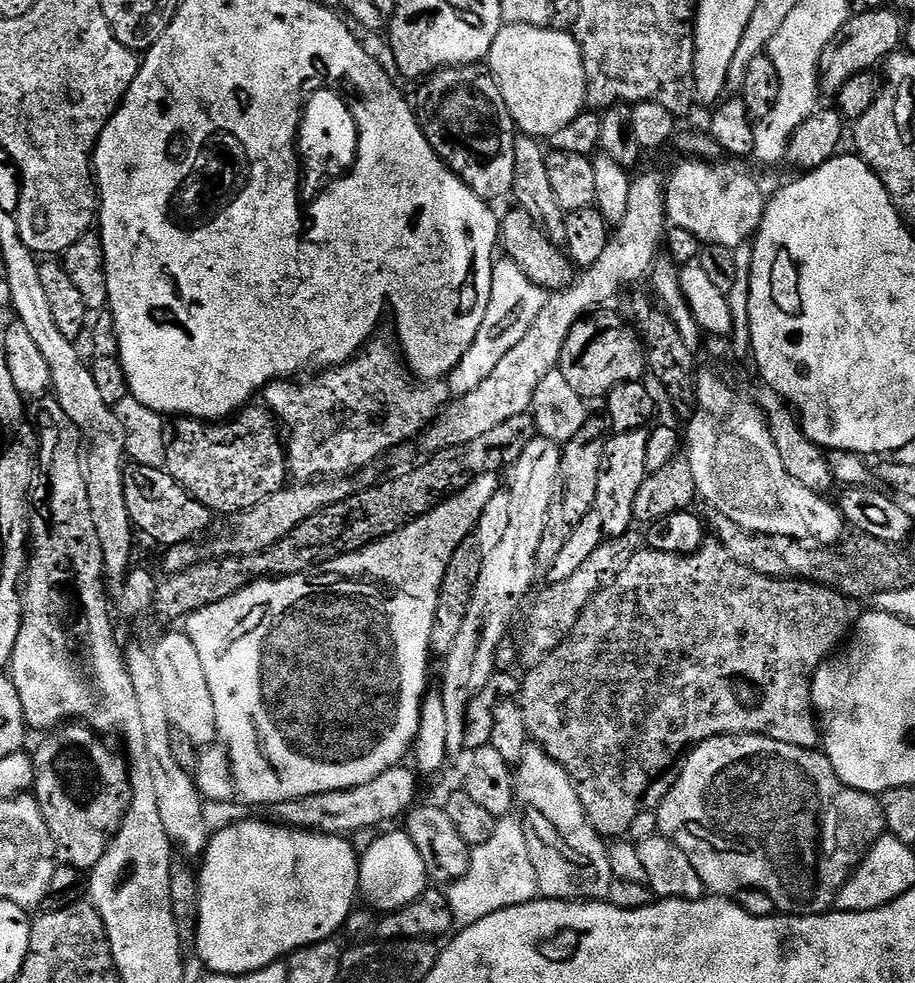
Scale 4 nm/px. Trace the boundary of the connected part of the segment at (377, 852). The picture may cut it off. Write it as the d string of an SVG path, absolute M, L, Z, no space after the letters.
M407 831L388 832L380 836L368 849L363 849L360 863L360 891L369 909L377 913L387 914L397 912L400 908L410 906L420 899L430 888L430 869L428 864L418 854L418 846L408 837Z

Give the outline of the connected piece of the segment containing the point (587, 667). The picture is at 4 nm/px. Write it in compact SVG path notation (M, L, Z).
M719 542L705 543L693 556L679 556L665 552L641 550L618 574L616 581L606 586L594 596L586 610L578 618L574 630L545 658L537 668L531 669L523 677L520 685L518 703L522 718L526 718L526 730L529 737L539 744L544 752L550 754L560 765L567 768L573 780L585 793L584 807L588 810L588 819L596 831L605 838L624 838L645 812L660 807L666 794L680 777L688 753L696 745L715 736L769 736L778 742L786 742L799 748L819 749L822 744L822 729L818 723L815 708L812 707L812 679L820 665L837 651L836 648L849 639L854 628L853 605L849 597L835 588L825 588L823 584L814 584L810 580L775 580L758 574L752 568L738 561Z

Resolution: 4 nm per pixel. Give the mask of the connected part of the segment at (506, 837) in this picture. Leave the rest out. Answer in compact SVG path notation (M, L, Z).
M497 819L490 842L482 842L472 848L470 870L461 880L447 885L446 895L450 910L461 925L473 924L490 914L498 914L498 910L522 906L537 899L540 887L538 874L534 870L534 858L528 845L529 833L525 825L517 820Z

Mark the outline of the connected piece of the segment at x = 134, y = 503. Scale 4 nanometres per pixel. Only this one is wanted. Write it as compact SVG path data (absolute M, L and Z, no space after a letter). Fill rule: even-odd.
M136 462L124 470L124 489L126 490L126 510L132 519L132 527L137 533L145 532L152 540L163 546L187 544L200 536L214 520L214 513L202 502L189 496L179 482L163 467L151 468L148 462Z

